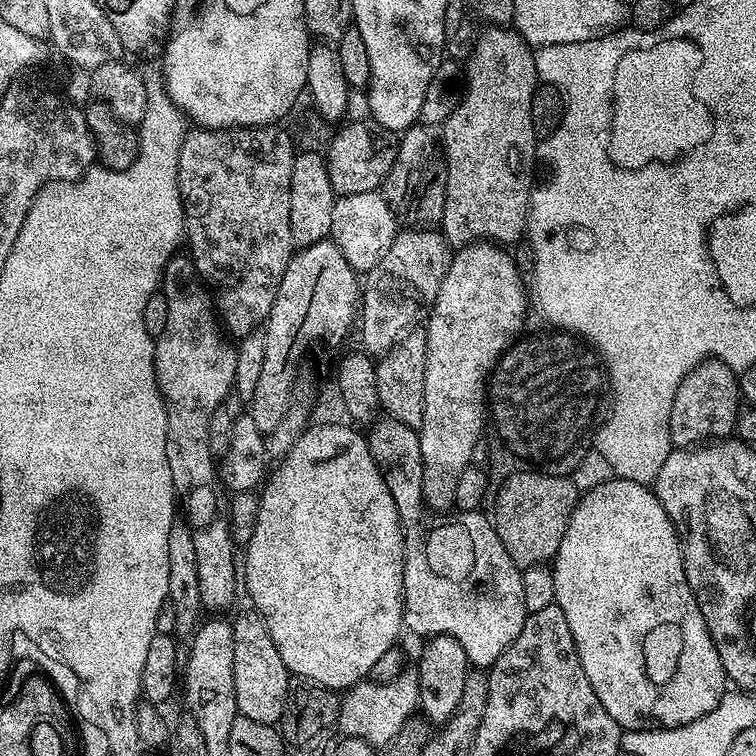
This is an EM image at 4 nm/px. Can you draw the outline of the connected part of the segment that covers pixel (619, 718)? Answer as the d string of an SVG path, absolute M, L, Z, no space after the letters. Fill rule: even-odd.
M615 478L604 485L594 486L593 489L585 491L579 497L572 517L569 518L569 525L566 526L561 545L558 546L556 557L551 561L550 567L554 574L555 604L560 607L562 614L566 614L566 623L570 626L570 634L574 638L574 646L578 650L582 670L586 670L586 678L590 678L590 686L594 686L594 694L598 694L602 706L606 706L606 714L610 714L610 718L614 718L614 722L620 725L621 729L631 730L653 726L677 728L686 722L694 722L702 718L702 714L710 714L710 710L718 706L726 691L722 658L718 658L718 650L702 618L702 610L686 582L684 555L680 552L680 538L676 535L676 527L672 525L671 518L666 514L666 510L651 487L645 486L639 480Z

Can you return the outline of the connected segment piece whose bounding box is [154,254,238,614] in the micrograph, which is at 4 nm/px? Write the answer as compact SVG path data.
M173 254L162 273L162 291L166 298L166 330L155 337L154 370L166 406L166 462L170 462L170 478L174 482L174 490L182 494L183 519L192 529L202 602L209 613L220 614L223 613L220 612L223 608L230 607L236 600L238 546L232 541L232 530L228 527L230 496L220 482L217 457L210 450L210 420L222 408L225 403L223 400L228 395L233 395L236 348L227 344L229 341L214 311L214 301L209 289L196 274L196 265L193 264L191 255L183 255Z

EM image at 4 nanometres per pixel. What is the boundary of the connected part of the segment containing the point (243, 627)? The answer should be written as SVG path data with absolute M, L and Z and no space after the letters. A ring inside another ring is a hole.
M247 610L237 620L231 621L234 638L234 698L239 715L250 718L253 722L266 722L279 725L286 698L290 673L286 662L282 662L282 654L278 654L278 646L274 646L274 638L270 638L270 630L264 617L255 610Z

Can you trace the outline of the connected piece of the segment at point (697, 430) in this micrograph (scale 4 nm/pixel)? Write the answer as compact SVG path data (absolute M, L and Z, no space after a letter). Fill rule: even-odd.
M704 360L686 374L674 394L674 406L668 408L668 439L676 448L694 448L731 437L741 407L740 382L734 369L721 360Z

